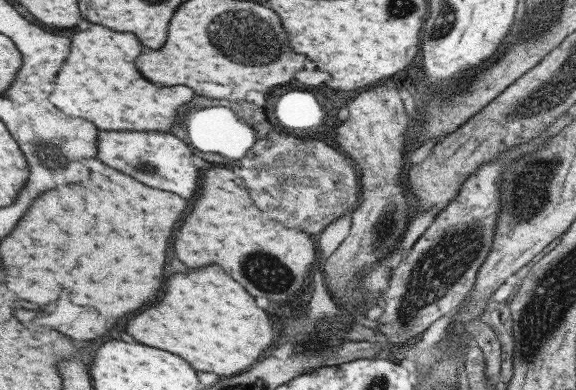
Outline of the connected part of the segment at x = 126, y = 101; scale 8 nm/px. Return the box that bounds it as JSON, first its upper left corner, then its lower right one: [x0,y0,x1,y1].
[49,23,195,133]

